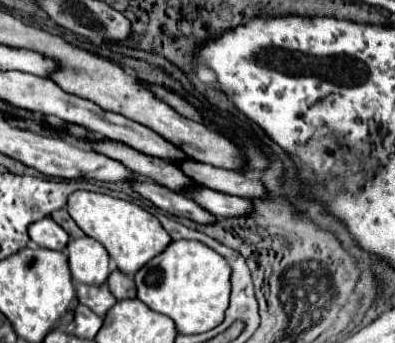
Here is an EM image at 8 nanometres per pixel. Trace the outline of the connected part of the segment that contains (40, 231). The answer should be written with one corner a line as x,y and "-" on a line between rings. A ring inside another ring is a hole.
50,217
40,219
30,225
30,239
38,243
40,247
58,249
58,251
64,251
70,241
68,233
58,223
54,223

